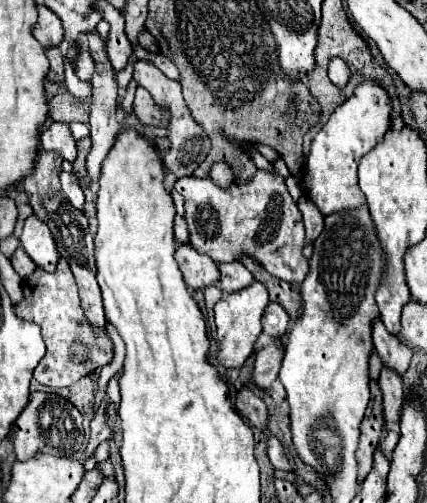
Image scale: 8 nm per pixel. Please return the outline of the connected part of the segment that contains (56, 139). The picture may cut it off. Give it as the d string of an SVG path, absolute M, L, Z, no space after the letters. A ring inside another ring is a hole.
M53 122L41 134L41 148L43 150L55 150L69 162L73 162L77 158L77 142L71 136L69 126L61 124L61 122Z

